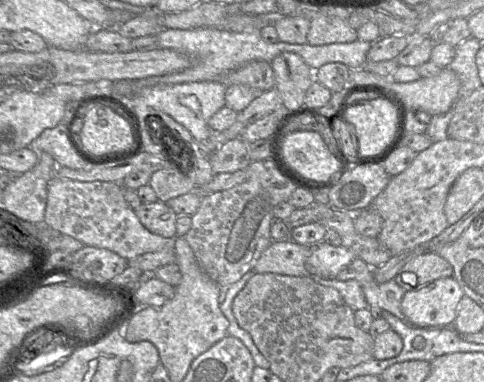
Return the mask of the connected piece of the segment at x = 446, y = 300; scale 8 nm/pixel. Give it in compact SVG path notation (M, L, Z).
M440 278L418 290L406 291L401 309L411 325L422 328L452 326L464 292L456 279Z

